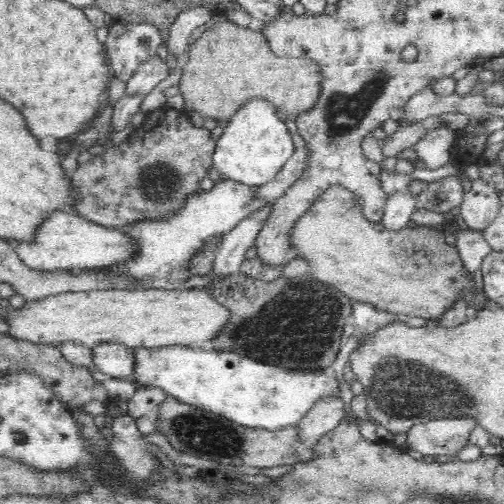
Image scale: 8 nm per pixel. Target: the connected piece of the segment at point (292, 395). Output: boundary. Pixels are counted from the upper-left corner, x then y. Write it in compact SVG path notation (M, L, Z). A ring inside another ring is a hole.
M192 346L134 348L134 378L138 384L162 389L166 396L186 405L216 413L250 429L278 430L299 422L321 398L339 392L331 370L292 372L254 362L240 354L218 350L192 350Z

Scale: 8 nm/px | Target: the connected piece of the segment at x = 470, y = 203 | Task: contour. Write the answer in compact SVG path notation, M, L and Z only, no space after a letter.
M474 179L471 188L464 193L461 204L461 223L472 231L482 231L498 216L501 207L499 192L488 186L482 179Z

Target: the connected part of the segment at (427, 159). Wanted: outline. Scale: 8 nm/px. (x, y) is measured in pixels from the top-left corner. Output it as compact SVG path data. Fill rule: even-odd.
M444 121L442 126L426 130L426 134L414 146L421 165L436 170L448 164L450 150L455 140L456 131L450 129Z

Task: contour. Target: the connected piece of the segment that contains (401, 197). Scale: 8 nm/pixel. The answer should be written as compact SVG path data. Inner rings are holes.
M408 188L395 194L388 194L381 223L388 230L400 230L406 227L416 207L419 207L417 197L412 195Z

